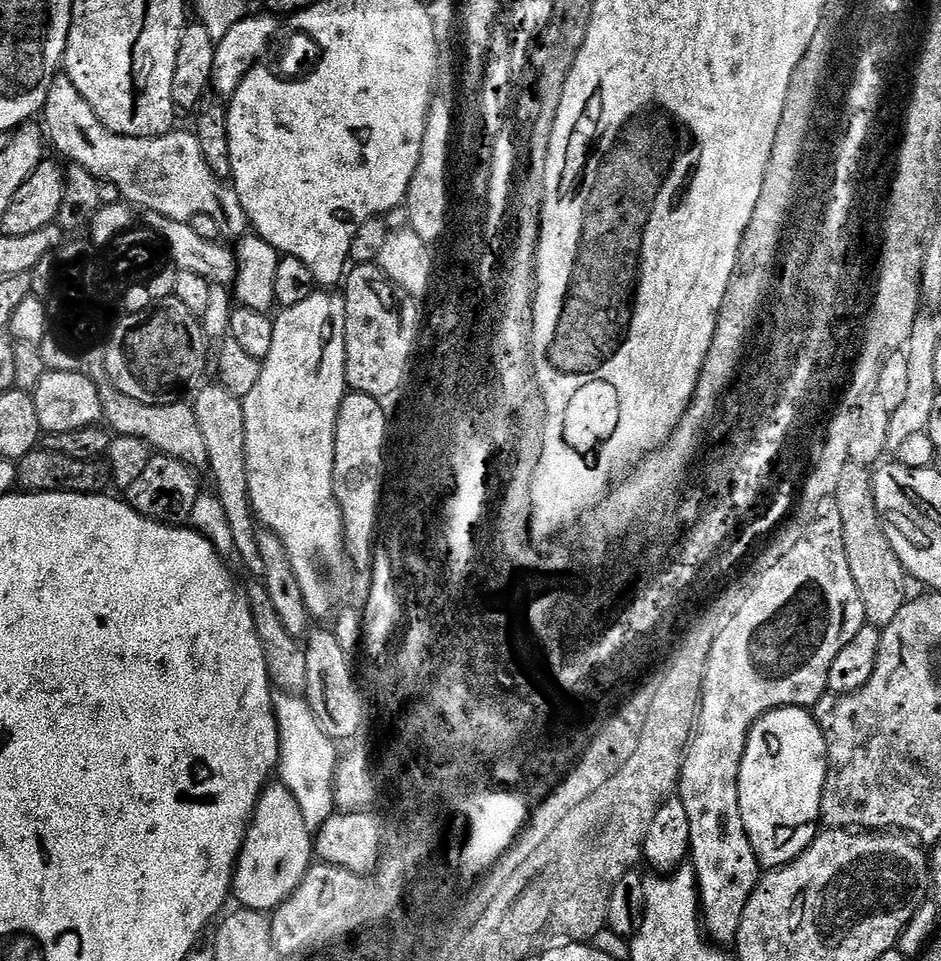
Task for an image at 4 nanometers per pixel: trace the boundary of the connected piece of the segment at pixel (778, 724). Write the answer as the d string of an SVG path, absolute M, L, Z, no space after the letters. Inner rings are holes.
M797 707L775 708L773 712L767 712L748 731L744 752L740 755L737 776L740 817L757 860L768 870L779 870L797 860L818 835L818 821L830 780L830 761L825 729L816 725L810 713L808 708Z

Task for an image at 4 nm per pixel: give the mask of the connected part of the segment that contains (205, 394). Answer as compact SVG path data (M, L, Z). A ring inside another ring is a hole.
M214 382L204 388L194 399L198 430L206 444L208 455L207 471L212 471L212 480L216 483L215 495L219 496L226 510L230 530L234 534L235 555L244 559L248 568L265 567L262 544L256 541L257 521L254 519L252 502L248 499L248 467L244 457L244 406L242 400L233 396L227 388Z

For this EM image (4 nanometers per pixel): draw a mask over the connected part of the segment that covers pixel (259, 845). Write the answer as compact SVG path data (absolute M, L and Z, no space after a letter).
M265 787L260 801L256 803L256 815L252 817L248 833L244 835L244 844L240 848L239 858L236 859L236 871L232 877L232 892L235 899L236 896L240 899L239 907L265 914L272 914L295 894L314 863L314 836L303 821L298 802L287 788L272 787Z

